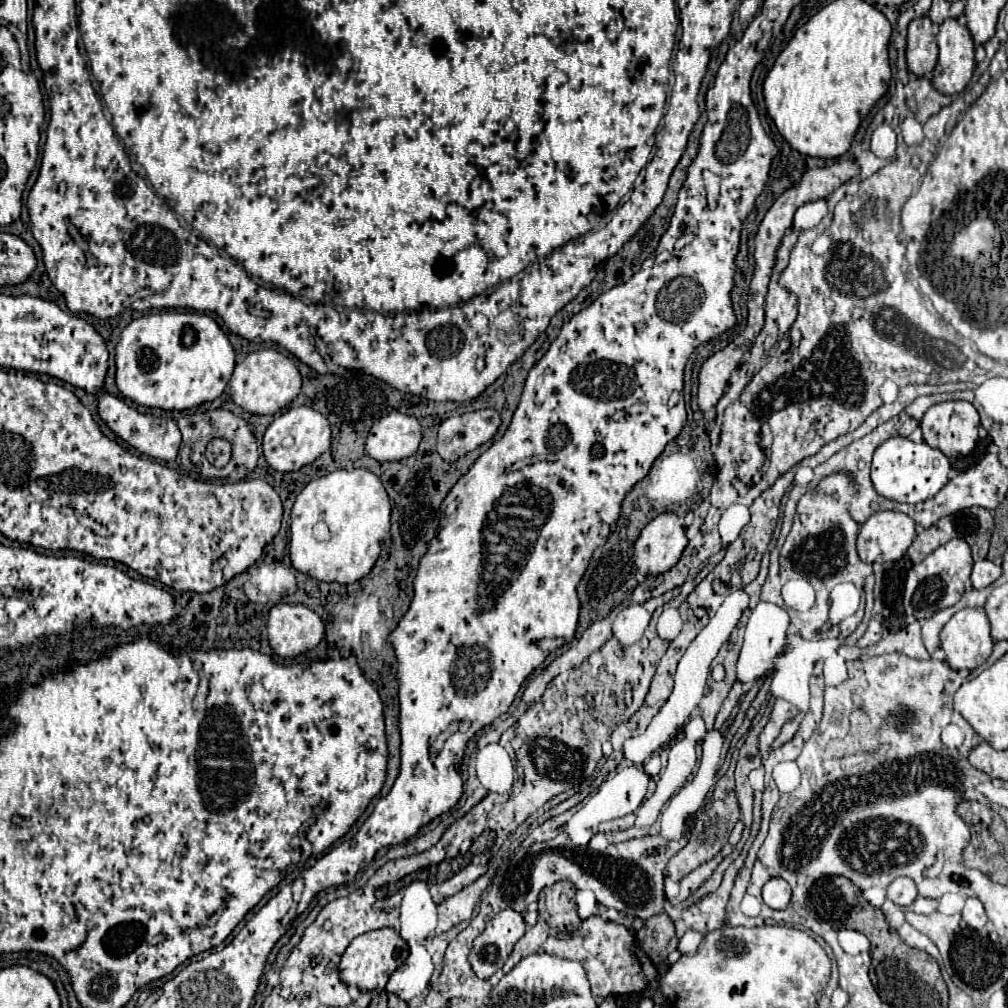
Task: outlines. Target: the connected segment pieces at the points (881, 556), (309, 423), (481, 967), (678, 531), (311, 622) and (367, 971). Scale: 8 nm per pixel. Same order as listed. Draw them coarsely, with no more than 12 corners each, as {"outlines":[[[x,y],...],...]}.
{"outlines":[[[877,511],[859,529],[865,563],[897,561],[915,539],[915,521]],[[311,407],[277,415],[263,437],[275,471],[297,471],[331,445]],[[513,909],[489,919],[469,963],[479,979],[499,971],[523,933]],[[661,513],[633,545],[635,567],[661,575],[689,539],[679,515]],[[277,603],[267,635],[281,657],[323,639],[323,623],[305,605]],[[395,929],[355,937],[339,963],[345,985],[383,991],[409,957]]]}

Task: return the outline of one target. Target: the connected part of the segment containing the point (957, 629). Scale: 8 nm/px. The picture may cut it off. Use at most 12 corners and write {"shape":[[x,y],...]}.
{"shape":[[961,609],[941,629],[951,669],[977,669],[993,639],[983,609]]}

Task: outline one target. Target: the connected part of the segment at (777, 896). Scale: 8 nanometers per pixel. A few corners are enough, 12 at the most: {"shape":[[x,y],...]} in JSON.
{"shape":[[773,877],[763,885],[763,901],[771,909],[785,909],[791,887]]}

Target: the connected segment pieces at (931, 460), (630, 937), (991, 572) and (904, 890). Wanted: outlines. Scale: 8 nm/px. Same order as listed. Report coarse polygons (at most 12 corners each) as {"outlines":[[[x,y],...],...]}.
{"outlines":[[[883,441],[871,463],[879,495],[931,499],[949,459],[925,441]],[[593,915],[543,949],[583,963],[597,997],[641,993],[657,969],[635,935]],[[989,559],[975,561],[971,585],[989,587],[1001,567]],[[897,877],[887,897],[901,907],[917,899],[915,881]]]}

